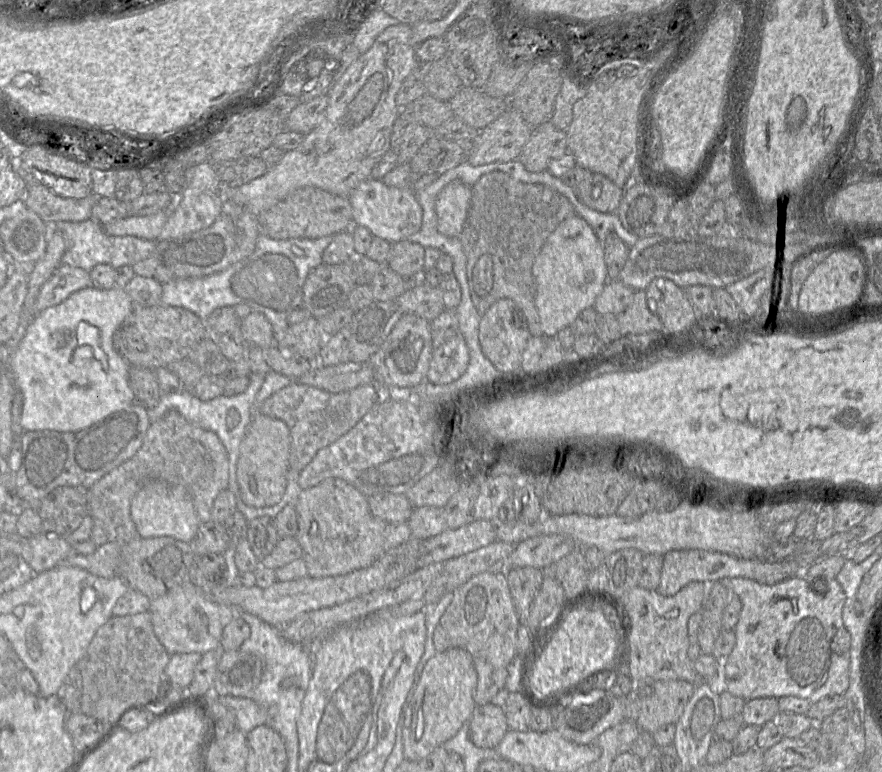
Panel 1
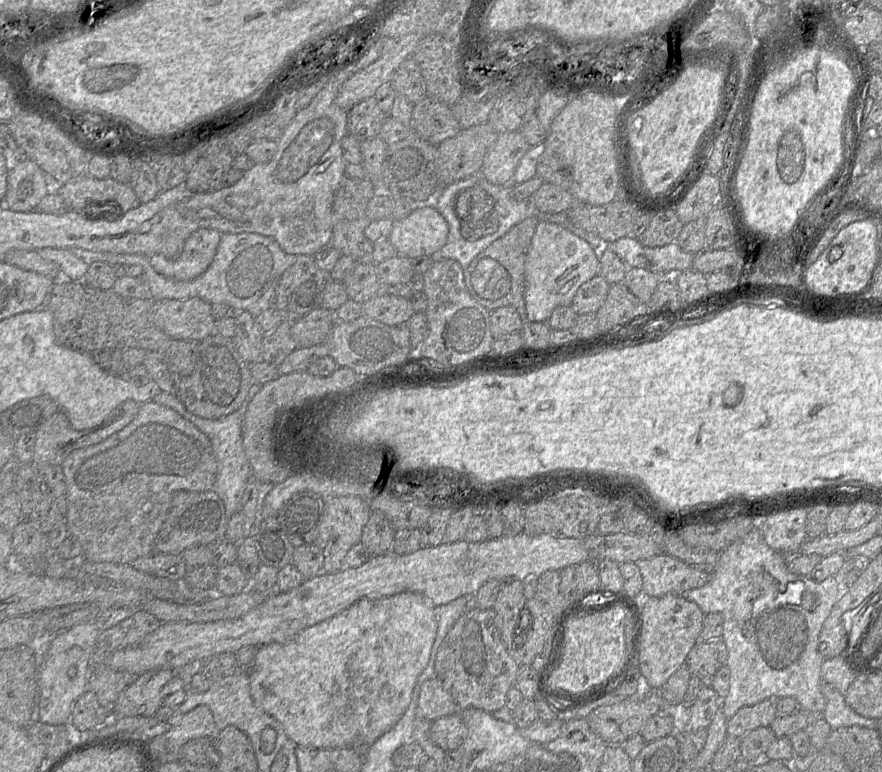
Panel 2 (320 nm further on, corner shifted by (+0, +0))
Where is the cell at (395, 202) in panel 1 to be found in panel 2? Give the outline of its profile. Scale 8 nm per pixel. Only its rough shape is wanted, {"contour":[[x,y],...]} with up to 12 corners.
{"contour":[[434,205],[394,220],[397,254],[432,256],[449,227]]}

